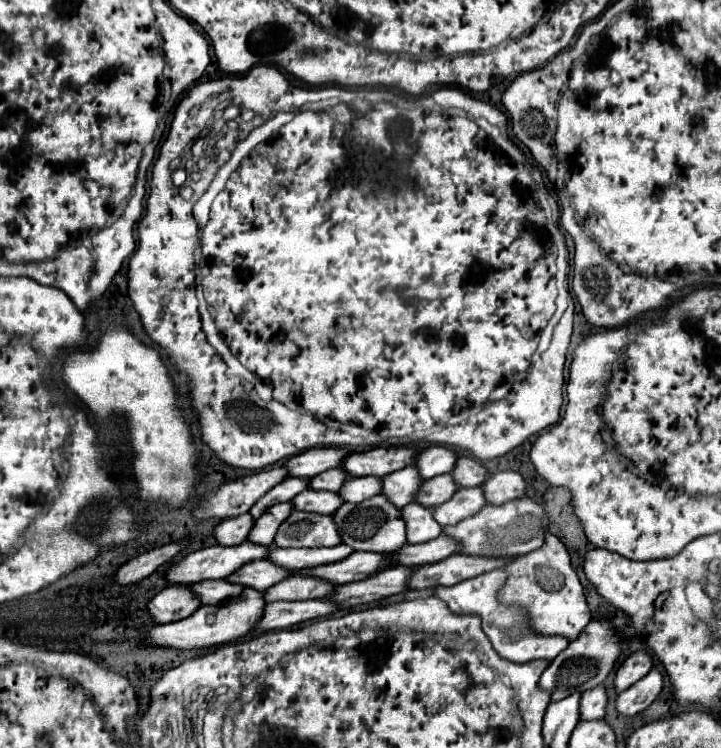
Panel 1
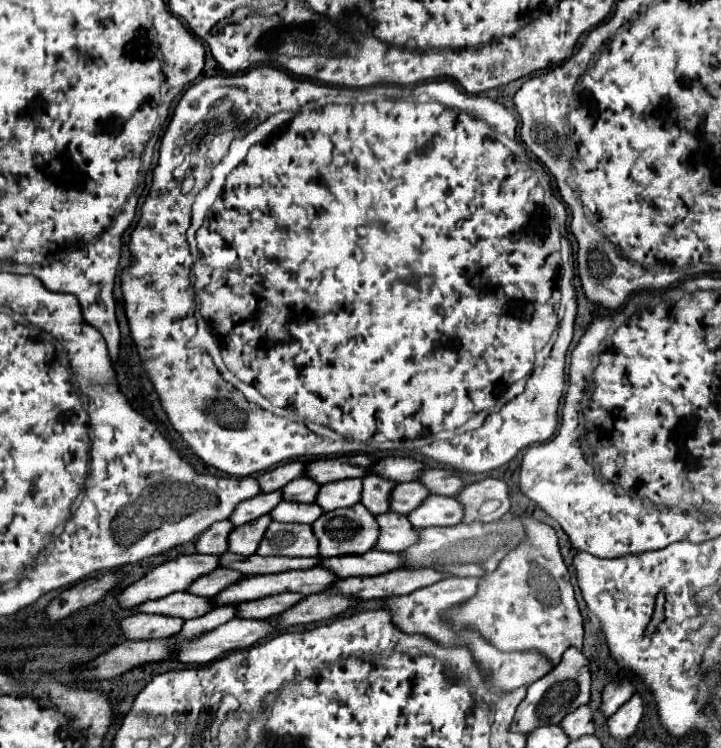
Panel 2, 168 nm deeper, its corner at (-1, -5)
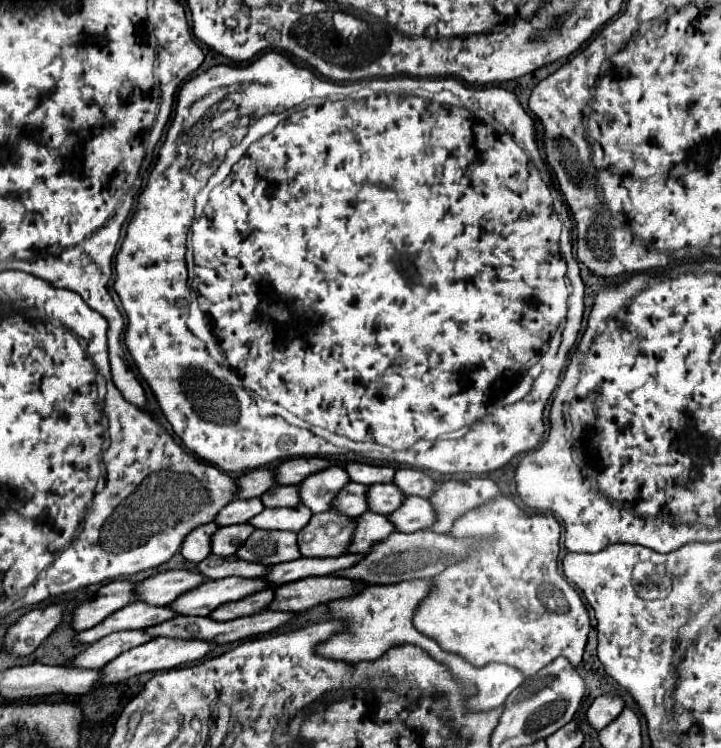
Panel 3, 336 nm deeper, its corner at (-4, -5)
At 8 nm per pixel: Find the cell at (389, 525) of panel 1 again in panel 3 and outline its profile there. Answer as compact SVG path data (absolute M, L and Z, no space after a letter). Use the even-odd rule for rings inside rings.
M337 511L313 515L307 527L297 533L299 553L303 557L337 557L343 555L355 531L353 517Z

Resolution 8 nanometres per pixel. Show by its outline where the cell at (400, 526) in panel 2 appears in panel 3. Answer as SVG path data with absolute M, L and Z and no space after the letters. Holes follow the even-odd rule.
M367 511L367 515L359 515L357 519L359 527L355 529L355 543L351 543L351 551L345 553L367 553L375 541L381 541L395 531L389 519L379 513Z

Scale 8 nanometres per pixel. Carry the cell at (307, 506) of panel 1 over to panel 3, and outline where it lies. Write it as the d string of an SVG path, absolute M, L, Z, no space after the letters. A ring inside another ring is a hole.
M305 505L293 507L293 509L263 509L255 519L251 519L249 525L255 529L281 529L281 531L293 531L299 533L311 519L311 511Z

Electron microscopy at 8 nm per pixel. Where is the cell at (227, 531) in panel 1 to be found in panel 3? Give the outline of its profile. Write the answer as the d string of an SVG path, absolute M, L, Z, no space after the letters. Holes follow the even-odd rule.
M215 523L195 527L195 531L191 531L191 535L187 535L187 539L183 539L181 555L191 563L203 561L211 553L211 535L215 533L215 529L217 529Z

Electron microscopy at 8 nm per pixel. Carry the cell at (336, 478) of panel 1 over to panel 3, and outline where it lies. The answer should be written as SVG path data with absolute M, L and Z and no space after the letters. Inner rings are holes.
M277 485L271 487L271 491L267 491L267 495L261 495L263 499L263 507L297 507L299 505L299 495L297 495L297 487L293 485Z

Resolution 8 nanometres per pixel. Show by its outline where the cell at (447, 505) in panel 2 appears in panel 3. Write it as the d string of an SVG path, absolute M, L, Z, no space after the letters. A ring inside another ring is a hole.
M405 497L401 507L395 509L391 515L387 515L391 523L395 523L395 529L401 533L413 533L419 529L429 527L435 523L433 507L423 497Z

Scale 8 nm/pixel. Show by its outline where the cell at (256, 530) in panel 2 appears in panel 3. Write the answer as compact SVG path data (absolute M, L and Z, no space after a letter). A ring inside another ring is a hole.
M249 523L219 527L219 531L215 531L215 535L211 537L211 553L219 557L231 557L251 533L253 527Z

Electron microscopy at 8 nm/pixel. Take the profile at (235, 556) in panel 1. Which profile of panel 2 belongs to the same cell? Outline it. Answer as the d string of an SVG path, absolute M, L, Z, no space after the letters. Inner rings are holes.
M194 553L194 555L180 555L172 561L166 561L158 567L154 567L148 575L144 575L140 581L132 583L128 589L124 589L120 595L118 595L118 601L122 607L138 607L138 603L146 603L146 601L154 601L154 599L162 599L170 593L176 593L176 591L186 591L190 583L194 583L196 579L212 573L214 569L220 567L220 557L216 555L202 555L202 553Z

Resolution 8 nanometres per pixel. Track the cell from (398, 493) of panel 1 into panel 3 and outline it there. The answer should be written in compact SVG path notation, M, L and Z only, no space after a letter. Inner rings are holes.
M347 483L347 487L343 487L343 491L339 491L339 495L335 497L335 503L331 503L331 511L343 511L343 515L359 517L367 511L365 491L365 485Z

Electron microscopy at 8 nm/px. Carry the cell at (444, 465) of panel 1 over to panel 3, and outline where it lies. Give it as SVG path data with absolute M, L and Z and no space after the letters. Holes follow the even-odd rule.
M347 463L343 467L351 481L363 483L363 485L375 485L375 483L391 483L395 469L385 465L369 465L369 463Z

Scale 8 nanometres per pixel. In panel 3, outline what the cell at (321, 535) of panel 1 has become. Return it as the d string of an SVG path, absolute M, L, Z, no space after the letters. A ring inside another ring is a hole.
M253 531L247 543L239 547L235 557L243 561L275 565L299 559L299 547L295 533L289 531Z

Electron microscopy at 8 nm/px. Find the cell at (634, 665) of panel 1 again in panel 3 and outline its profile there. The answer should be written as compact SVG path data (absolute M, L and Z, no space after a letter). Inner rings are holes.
M597 697L591 707L587 709L587 721L595 731L601 731L607 727L619 713L623 711L623 699L621 697Z

